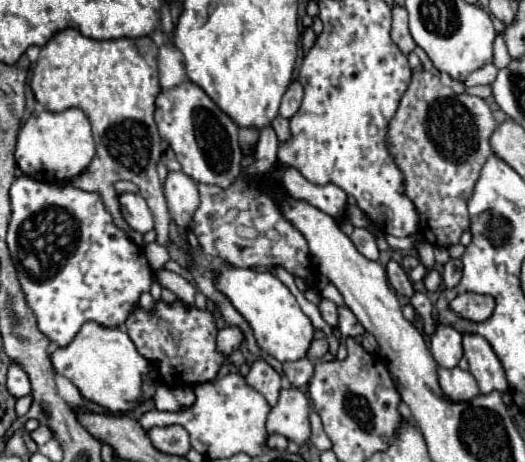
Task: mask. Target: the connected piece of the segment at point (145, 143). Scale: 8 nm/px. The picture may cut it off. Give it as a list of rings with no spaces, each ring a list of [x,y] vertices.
[[[75,28],[57,32],[45,46],[41,46],[39,60],[32,70],[30,87],[39,104],[49,112],[59,112],[59,106],[79,106],[91,122],[97,154],[91,164],[71,180],[83,192],[97,192],[121,228],[137,246],[143,244],[143,234],[131,230],[123,220],[115,196],[115,182],[129,180],[139,186],[139,194],[147,200],[153,218],[157,242],[169,242],[169,212],[163,196],[163,186],[157,176],[157,160],[161,160],[161,136],[155,124],[155,100],[161,92],[157,80],[157,46],[149,36],[93,40]]]

